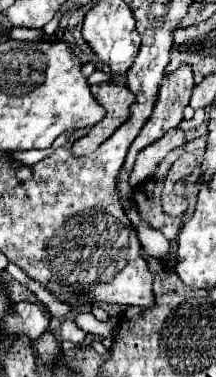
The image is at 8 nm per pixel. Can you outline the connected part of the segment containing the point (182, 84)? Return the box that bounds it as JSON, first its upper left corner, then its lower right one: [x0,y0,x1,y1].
[116,64,194,200]

